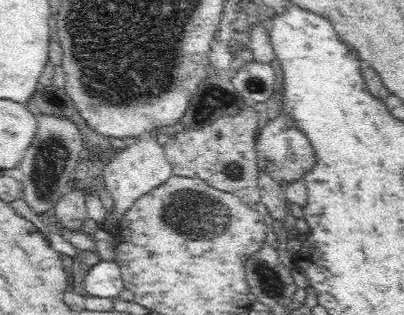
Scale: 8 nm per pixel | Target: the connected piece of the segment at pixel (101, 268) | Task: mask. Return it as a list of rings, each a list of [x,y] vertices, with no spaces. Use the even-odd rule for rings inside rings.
[[[116,261],[94,263],[84,275],[83,291],[95,297],[116,298],[124,290],[120,266]]]

